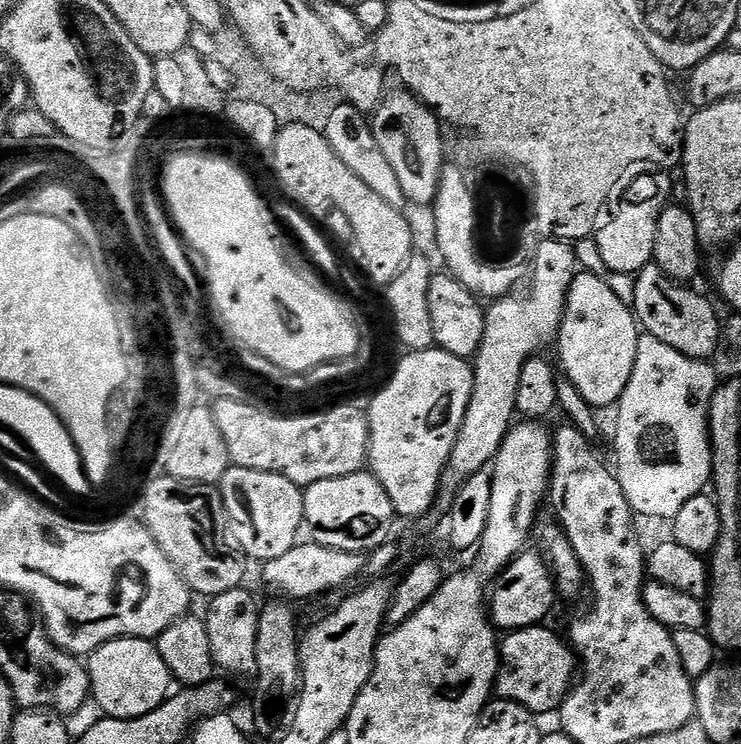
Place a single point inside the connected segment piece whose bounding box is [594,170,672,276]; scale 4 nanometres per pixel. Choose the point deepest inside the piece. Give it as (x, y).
(627, 243)

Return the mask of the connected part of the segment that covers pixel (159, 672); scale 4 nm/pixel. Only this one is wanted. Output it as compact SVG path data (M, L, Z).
M123 636L120 640L106 642L96 652L87 657L86 667L92 683L91 699L101 708L105 717L114 720L133 720L142 718L142 714L150 714L159 704L164 703L170 695L174 681L166 662L162 658L159 647L151 640L139 640L133 636Z

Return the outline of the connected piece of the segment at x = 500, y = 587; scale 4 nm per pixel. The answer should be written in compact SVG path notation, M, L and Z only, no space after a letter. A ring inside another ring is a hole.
M525 550L515 556L490 588L490 619L500 630L543 625L555 604L558 604L558 596L554 591L552 573L544 557L536 550Z

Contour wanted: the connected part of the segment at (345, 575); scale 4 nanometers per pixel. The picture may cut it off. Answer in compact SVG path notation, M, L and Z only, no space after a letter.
M298 542L282 558L274 558L263 565L264 584L277 597L292 600L308 600L319 592L330 592L342 584L354 579L366 568L363 555L353 554L346 550L334 550L330 546L322 546L315 542Z

